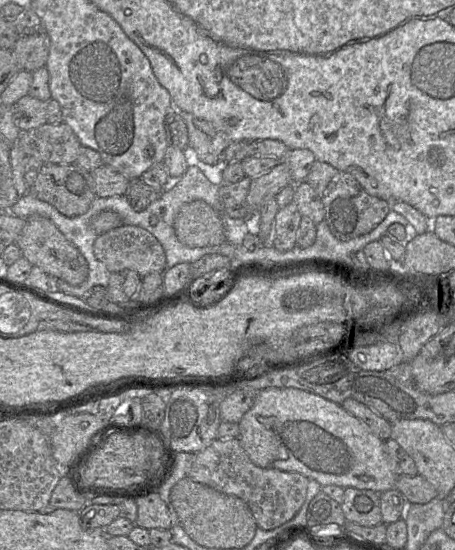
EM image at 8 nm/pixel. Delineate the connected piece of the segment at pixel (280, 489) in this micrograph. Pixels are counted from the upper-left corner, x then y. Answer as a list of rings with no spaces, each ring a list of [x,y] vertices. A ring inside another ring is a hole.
[[[218,438],[199,453],[194,454],[195,459],[187,477],[245,501],[257,526],[264,530],[272,530],[294,518],[305,501],[309,478],[298,472],[255,465],[242,447],[239,438]]]

